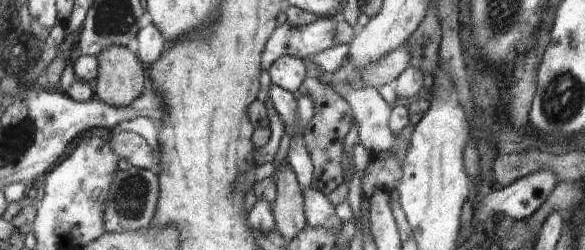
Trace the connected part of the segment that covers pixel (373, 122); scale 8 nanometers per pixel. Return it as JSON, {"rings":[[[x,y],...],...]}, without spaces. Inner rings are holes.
{"rings":[[[342,66],[333,75],[332,87],[348,104],[352,105],[353,116],[359,124],[359,141],[375,155],[382,151],[391,152],[395,148],[395,136],[389,128],[391,105],[387,104],[375,88],[353,90],[347,84],[350,72]]]}

